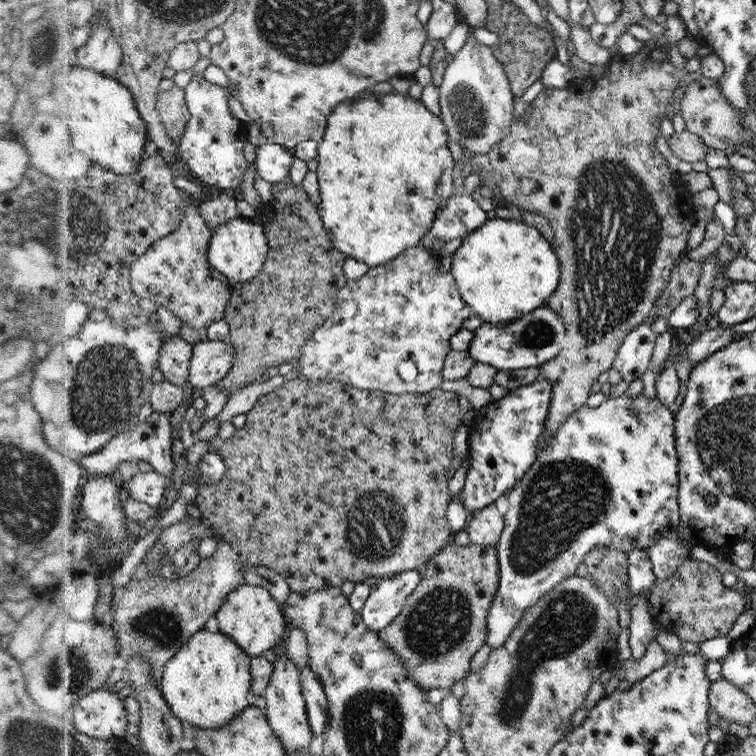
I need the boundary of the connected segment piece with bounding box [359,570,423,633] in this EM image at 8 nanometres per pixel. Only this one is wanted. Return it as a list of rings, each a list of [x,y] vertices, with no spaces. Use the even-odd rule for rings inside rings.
[[[419,570],[404,571],[393,577],[379,579],[372,590],[371,599],[359,611],[363,624],[376,633],[389,627],[422,579]]]

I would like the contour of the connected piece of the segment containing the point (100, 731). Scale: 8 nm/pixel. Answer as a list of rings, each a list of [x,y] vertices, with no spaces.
[[[98,689],[79,700],[70,711],[83,734],[96,739],[124,739],[130,728],[125,700],[118,693]]]

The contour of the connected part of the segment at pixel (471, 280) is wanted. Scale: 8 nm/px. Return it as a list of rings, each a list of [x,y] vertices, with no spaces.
[[[497,216],[488,219],[462,240],[462,245],[454,252],[450,271],[455,275],[464,302],[471,305],[472,312],[484,323],[507,323],[535,311],[555,294],[562,278],[562,265],[558,254],[542,232],[519,220],[504,220]]]

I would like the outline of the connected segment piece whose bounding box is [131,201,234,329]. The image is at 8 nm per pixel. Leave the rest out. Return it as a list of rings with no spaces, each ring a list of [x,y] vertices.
[[[199,202],[190,204],[186,218],[183,220],[180,228],[166,238],[156,242],[149,252],[138,258],[132,265],[131,281],[138,297],[148,298],[157,303],[157,306],[165,306],[178,316],[183,323],[192,326],[192,328],[208,329],[218,320],[226,319],[229,304],[232,300],[233,287],[230,281],[218,280],[212,276],[212,263],[210,261],[210,248],[212,238],[215,232],[208,225],[206,217],[200,210]]]

